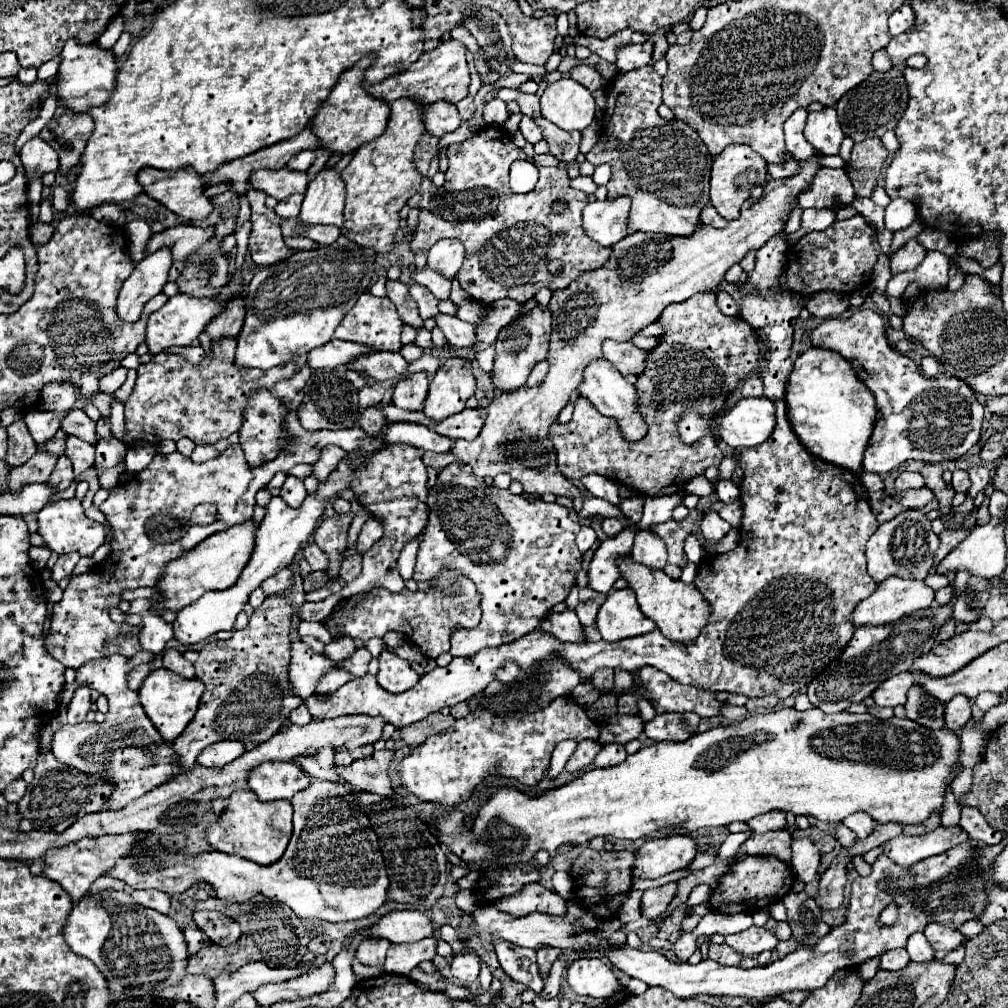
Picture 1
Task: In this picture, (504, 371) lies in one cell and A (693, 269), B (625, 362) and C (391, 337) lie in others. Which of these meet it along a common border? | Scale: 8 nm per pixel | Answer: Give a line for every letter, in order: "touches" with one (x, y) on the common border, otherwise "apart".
A: touches (550, 331)
B: apart
C: apart

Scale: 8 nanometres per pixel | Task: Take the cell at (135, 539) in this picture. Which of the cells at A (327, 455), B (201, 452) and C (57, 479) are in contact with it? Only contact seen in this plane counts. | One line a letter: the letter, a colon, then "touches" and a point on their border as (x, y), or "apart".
A: touches (328, 445)
B: touches (204, 461)
C: apart

